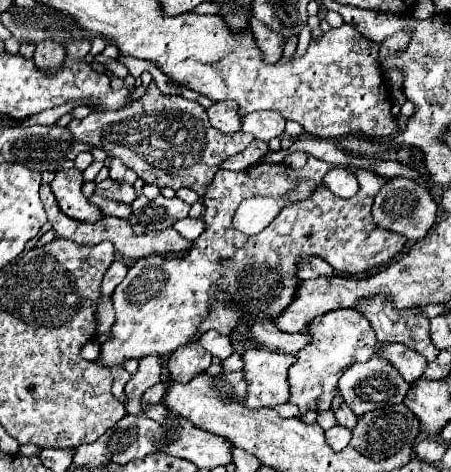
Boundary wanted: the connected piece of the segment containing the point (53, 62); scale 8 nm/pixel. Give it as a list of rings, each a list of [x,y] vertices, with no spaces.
[[[42,41],[40,45],[36,45],[36,51],[34,51],[36,69],[48,71],[48,73],[50,71],[56,73],[60,69],[60,65],[64,63],[64,57],[66,57],[64,47],[54,45],[54,41]]]

